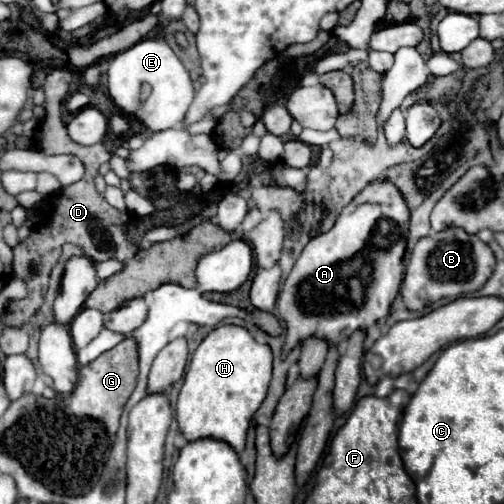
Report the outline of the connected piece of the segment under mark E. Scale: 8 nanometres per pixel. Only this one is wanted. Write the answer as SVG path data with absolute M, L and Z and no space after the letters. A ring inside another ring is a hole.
M143 39L133 47L109 57L107 91L123 113L135 115L151 131L171 129L183 121L195 95L187 69L165 39ZM143 83L149 85L147 93L141 93Z

